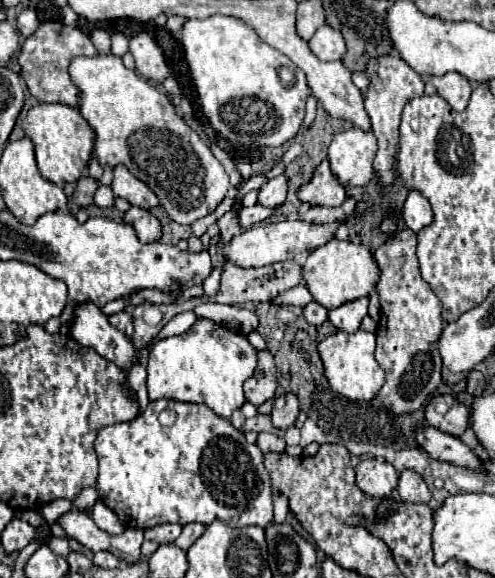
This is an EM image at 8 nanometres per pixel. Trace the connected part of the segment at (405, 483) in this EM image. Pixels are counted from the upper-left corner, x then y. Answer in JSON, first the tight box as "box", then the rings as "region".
{"box":[396,471,432,503],"region":[[[404,471],[404,473],[400,473],[396,495],[402,501],[410,501],[410,503],[428,503],[432,499],[430,489],[426,487],[424,479],[416,471]]]}

